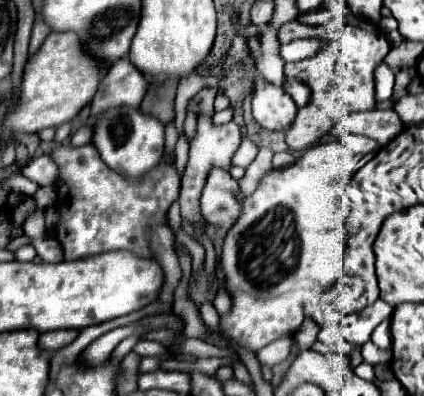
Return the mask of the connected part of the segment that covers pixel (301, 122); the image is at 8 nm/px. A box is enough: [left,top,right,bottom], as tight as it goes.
[278,17,391,149]

